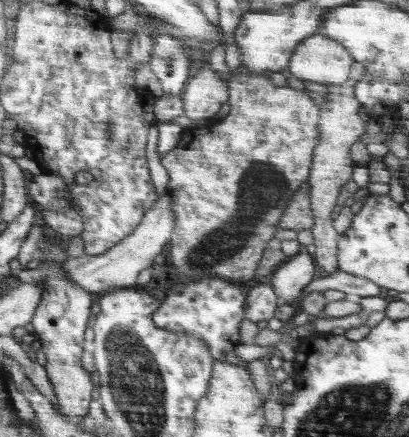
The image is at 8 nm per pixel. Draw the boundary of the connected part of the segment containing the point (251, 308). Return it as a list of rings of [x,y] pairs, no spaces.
[[[270,282],[259,284],[250,290],[250,296],[246,297],[246,319],[257,323],[268,321],[275,317],[275,311],[279,307],[277,290]]]

